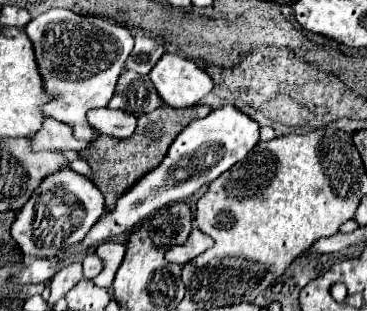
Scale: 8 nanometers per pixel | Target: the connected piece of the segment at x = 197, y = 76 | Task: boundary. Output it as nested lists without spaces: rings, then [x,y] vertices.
[[[164,53],[148,77],[162,103],[170,107],[192,107],[214,87],[208,73],[176,53]]]

